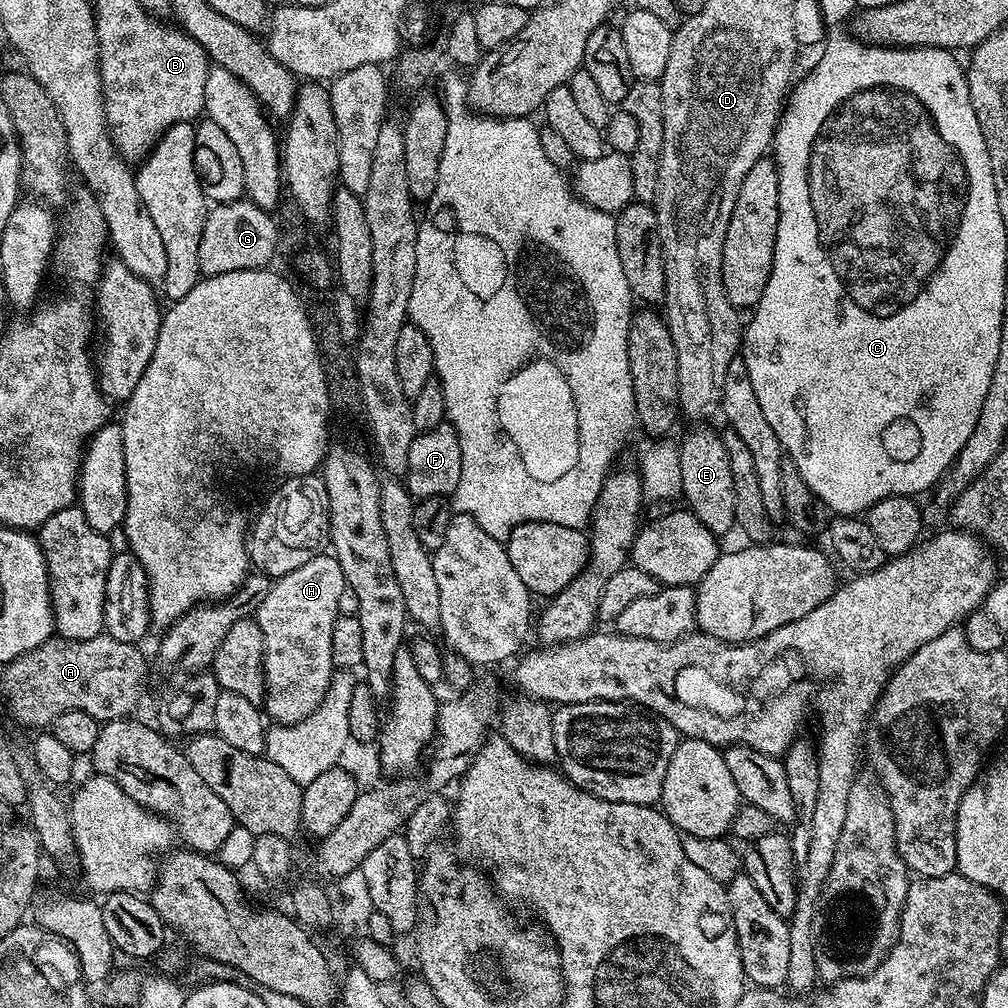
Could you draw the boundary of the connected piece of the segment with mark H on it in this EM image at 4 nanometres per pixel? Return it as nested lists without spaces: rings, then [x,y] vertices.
[[[321,554],[310,558],[310,562],[305,562],[302,566],[298,566],[298,570],[290,570],[290,574],[273,579],[272,589],[269,590],[266,594],[266,598],[262,598],[262,602],[256,607],[254,619],[256,625],[262,630],[262,642],[264,643],[264,702],[262,708],[269,721],[275,722],[277,725],[302,722],[302,720],[310,715],[311,712],[319,706],[319,703],[322,702],[323,696],[326,694],[327,688],[330,686],[334,675],[334,665],[332,655],[330,654],[330,633],[334,630],[336,617],[340,615],[338,598],[341,597],[344,586],[342,566],[336,560],[335,555]]]

